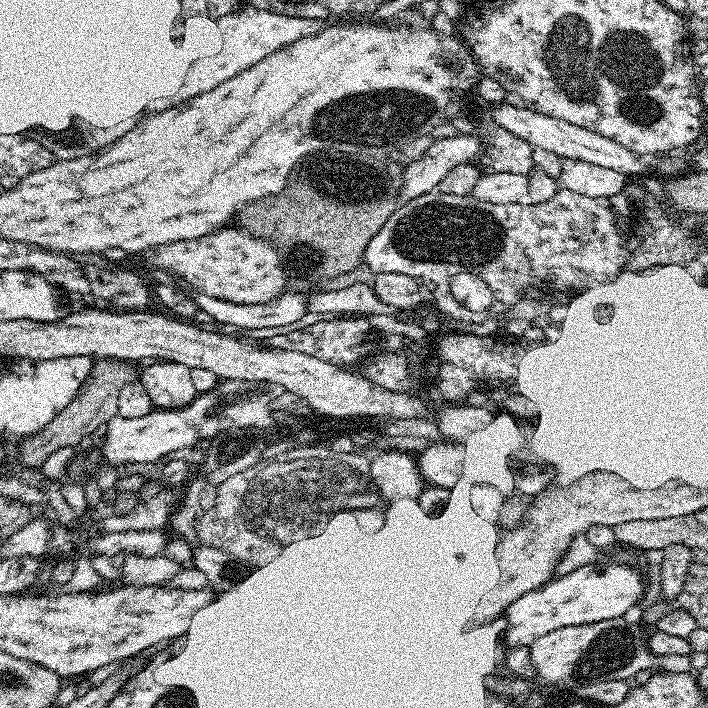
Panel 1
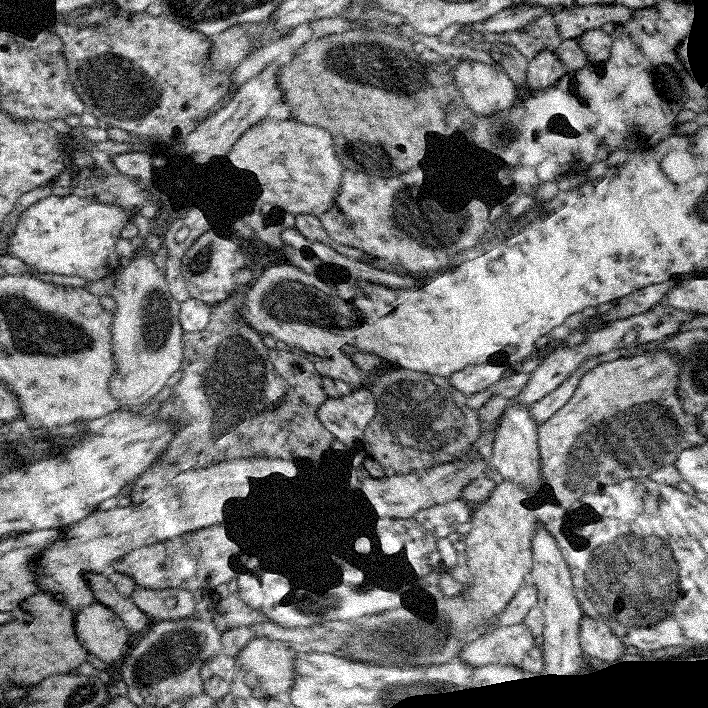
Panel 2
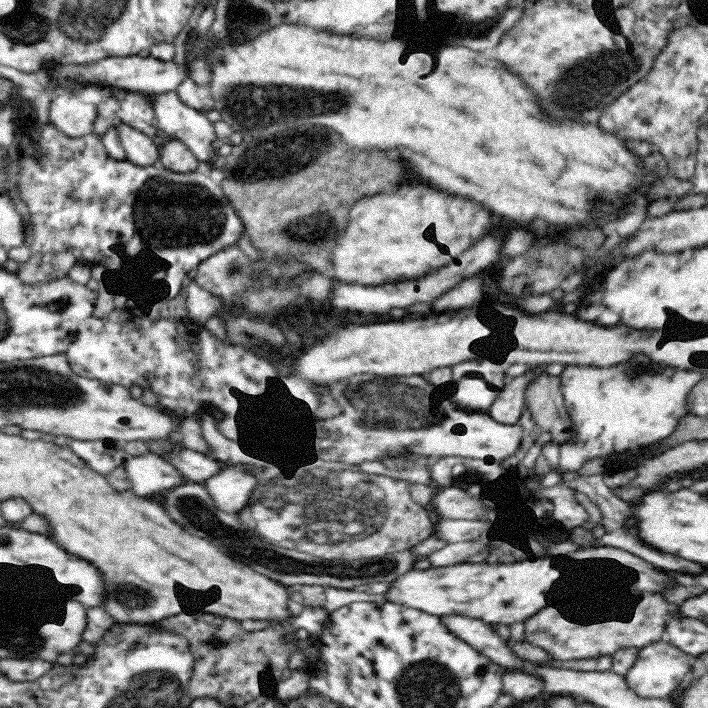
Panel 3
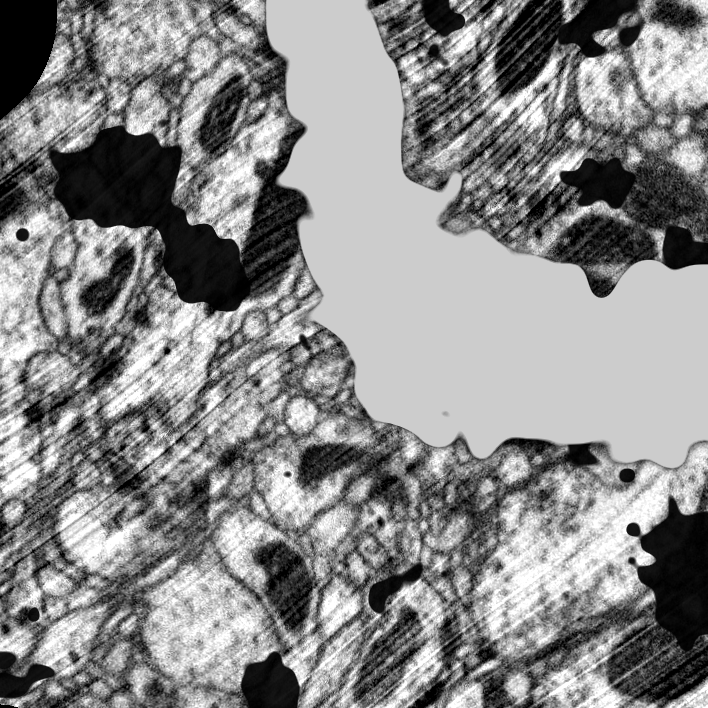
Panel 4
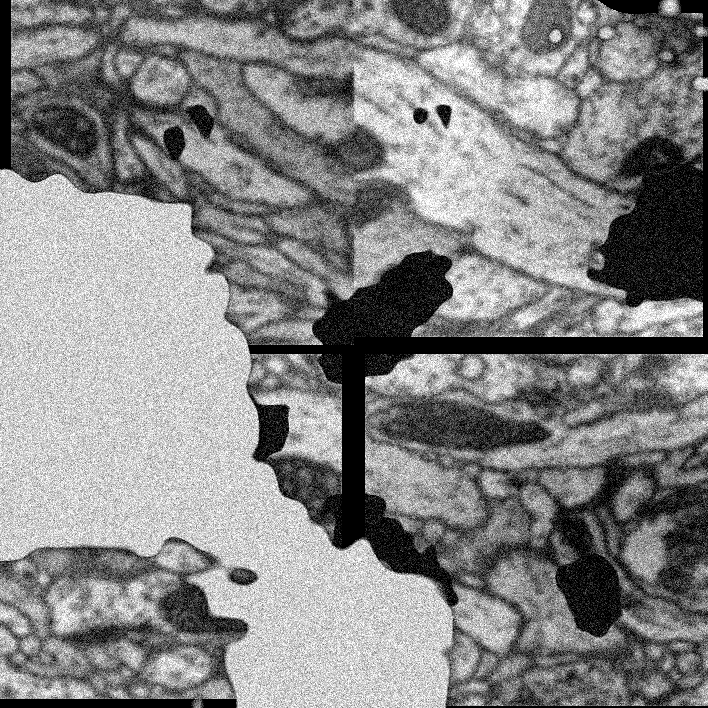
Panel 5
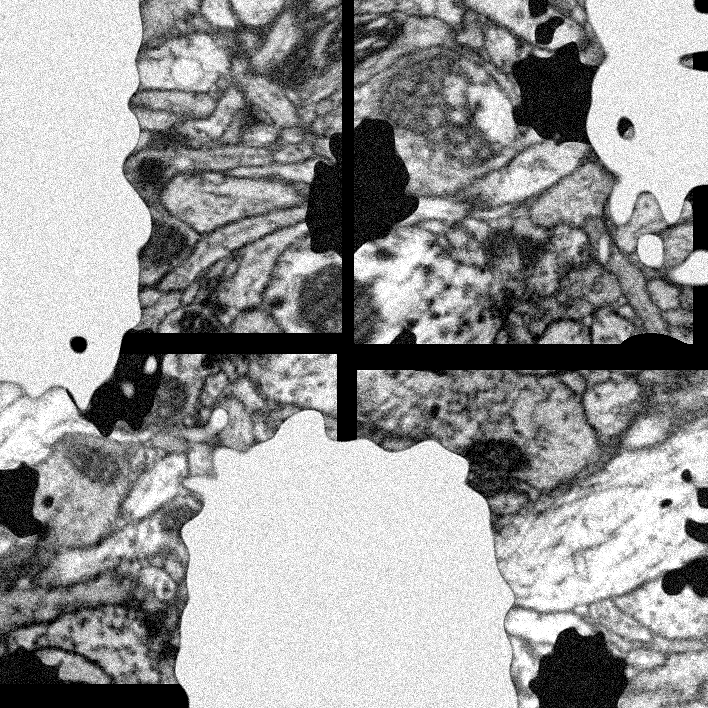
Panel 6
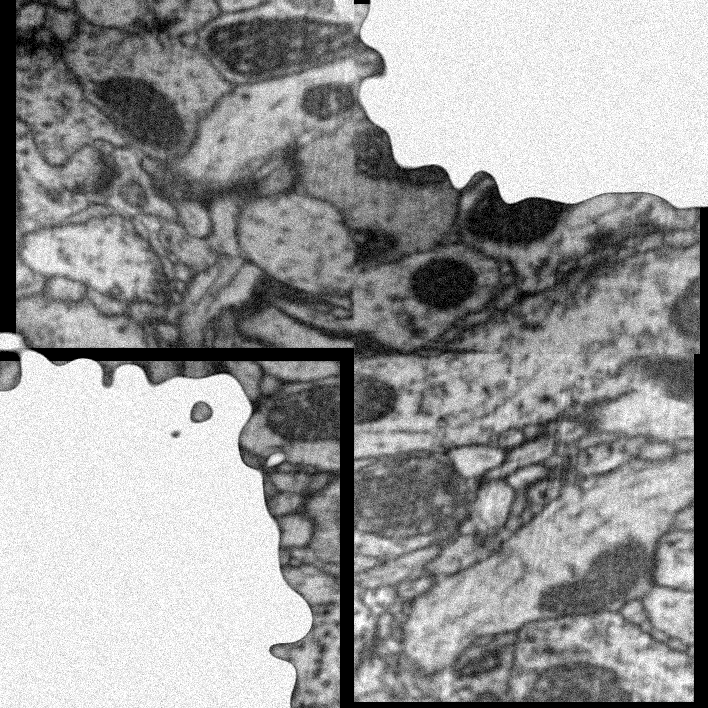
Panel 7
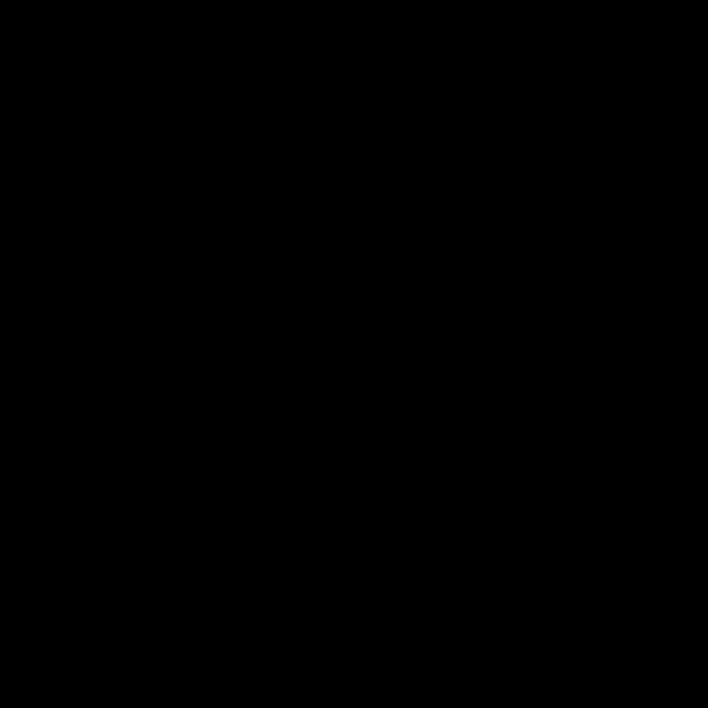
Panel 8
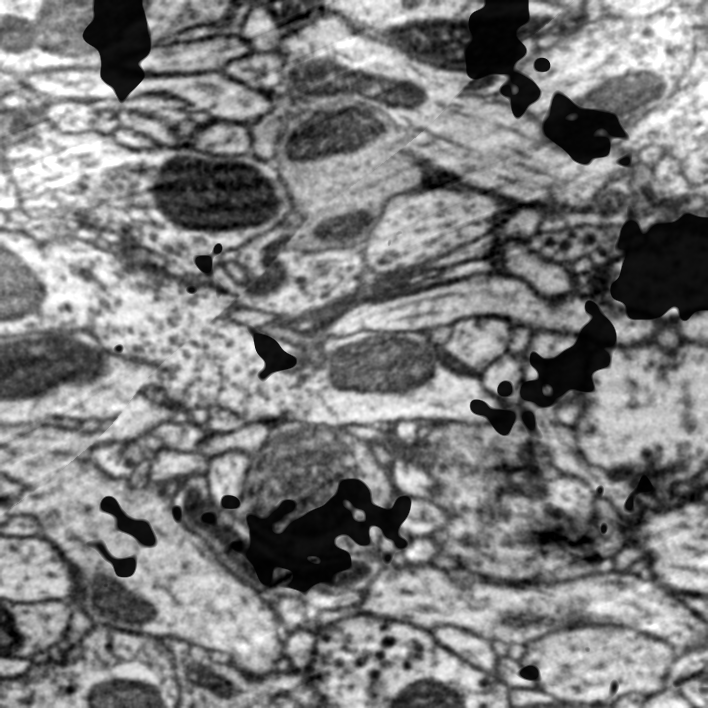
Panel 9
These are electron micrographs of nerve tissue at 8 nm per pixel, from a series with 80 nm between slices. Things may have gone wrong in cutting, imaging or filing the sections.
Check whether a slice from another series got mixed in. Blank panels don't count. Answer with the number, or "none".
4

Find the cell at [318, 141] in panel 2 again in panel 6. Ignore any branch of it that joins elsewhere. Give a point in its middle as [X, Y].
[686, 606]

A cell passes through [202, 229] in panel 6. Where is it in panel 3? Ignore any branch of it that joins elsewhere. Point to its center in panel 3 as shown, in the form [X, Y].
[505, 593]

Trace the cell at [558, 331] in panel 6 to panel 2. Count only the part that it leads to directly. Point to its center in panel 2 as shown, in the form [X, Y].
[596, 639]

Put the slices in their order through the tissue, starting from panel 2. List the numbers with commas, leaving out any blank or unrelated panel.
2, 7, 9, 3, 1, 5, 6

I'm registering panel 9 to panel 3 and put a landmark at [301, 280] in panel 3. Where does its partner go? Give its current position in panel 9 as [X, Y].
[336, 273]

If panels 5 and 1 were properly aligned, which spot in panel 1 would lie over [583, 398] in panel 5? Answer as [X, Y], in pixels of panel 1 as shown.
[457, 375]

